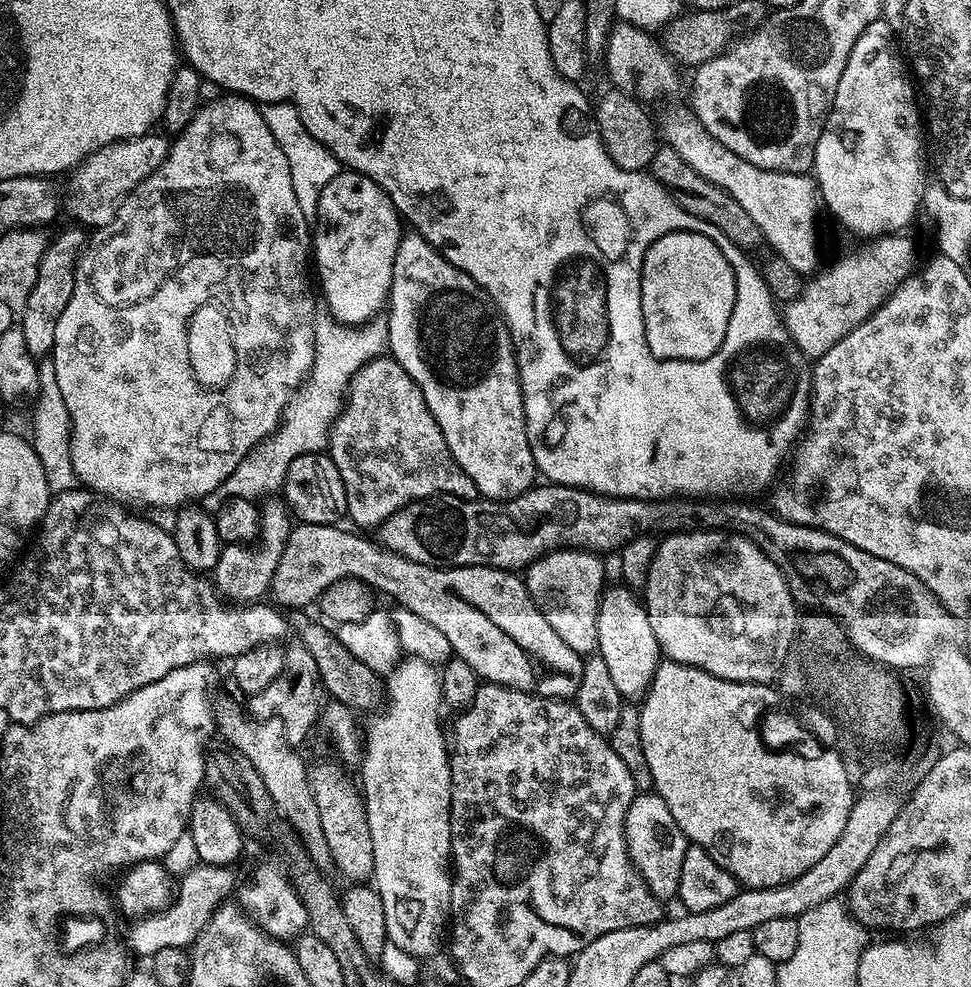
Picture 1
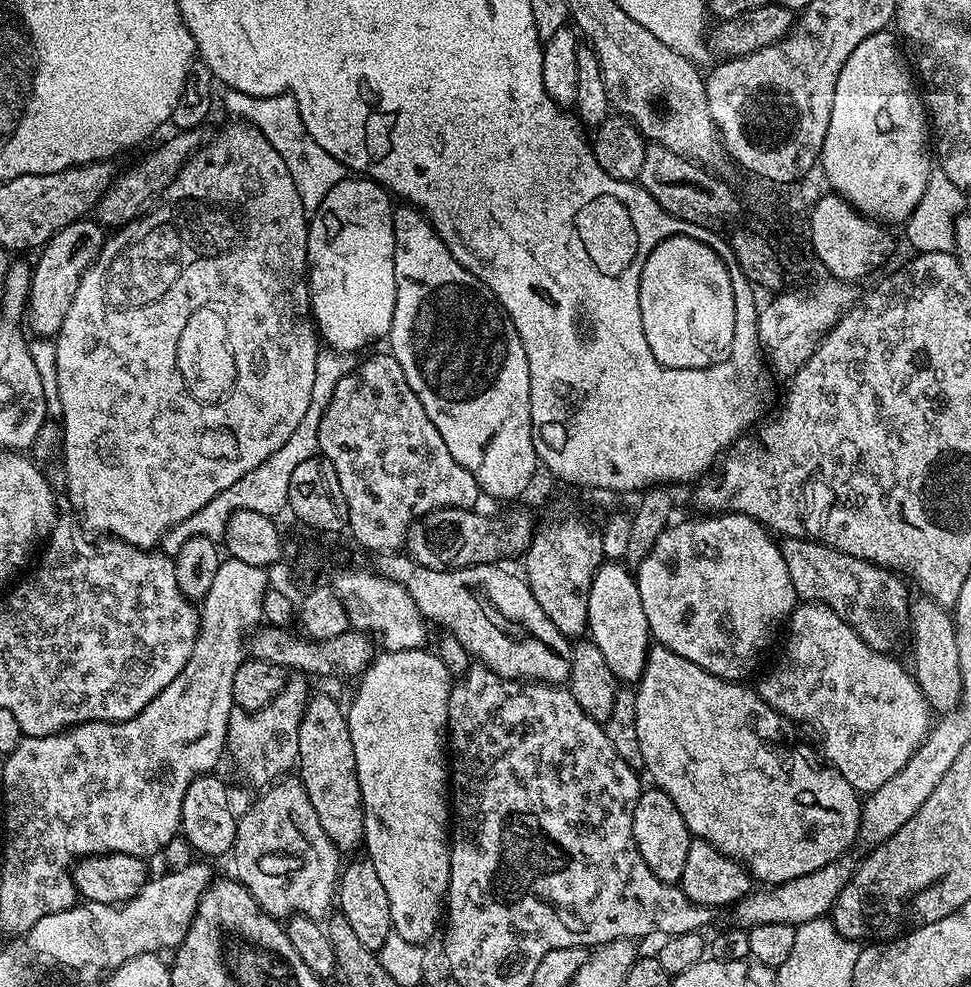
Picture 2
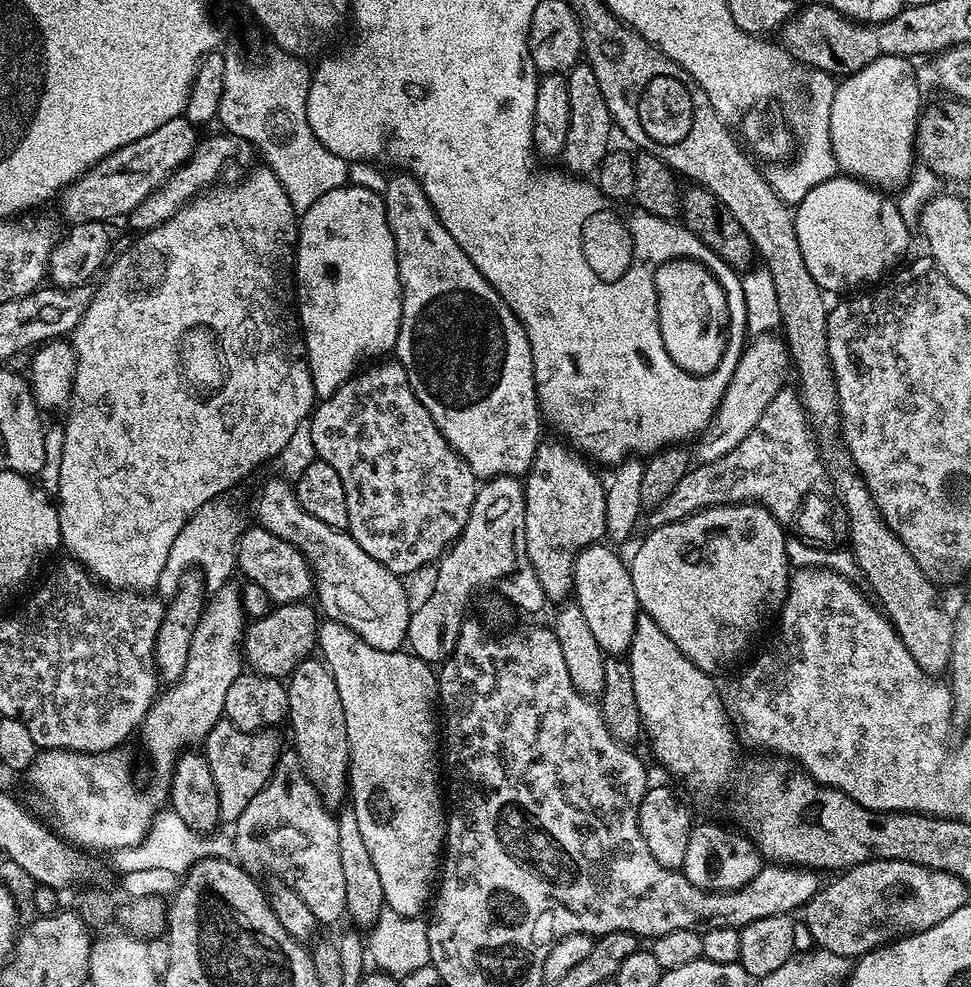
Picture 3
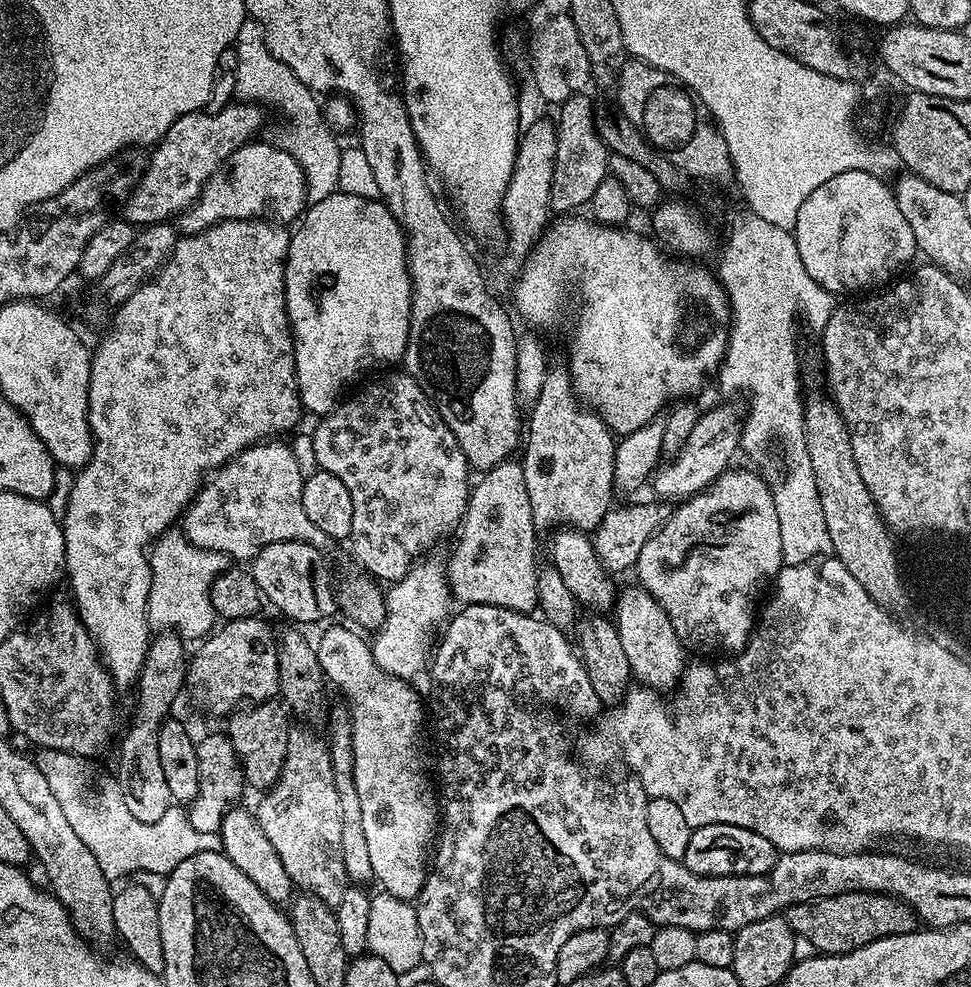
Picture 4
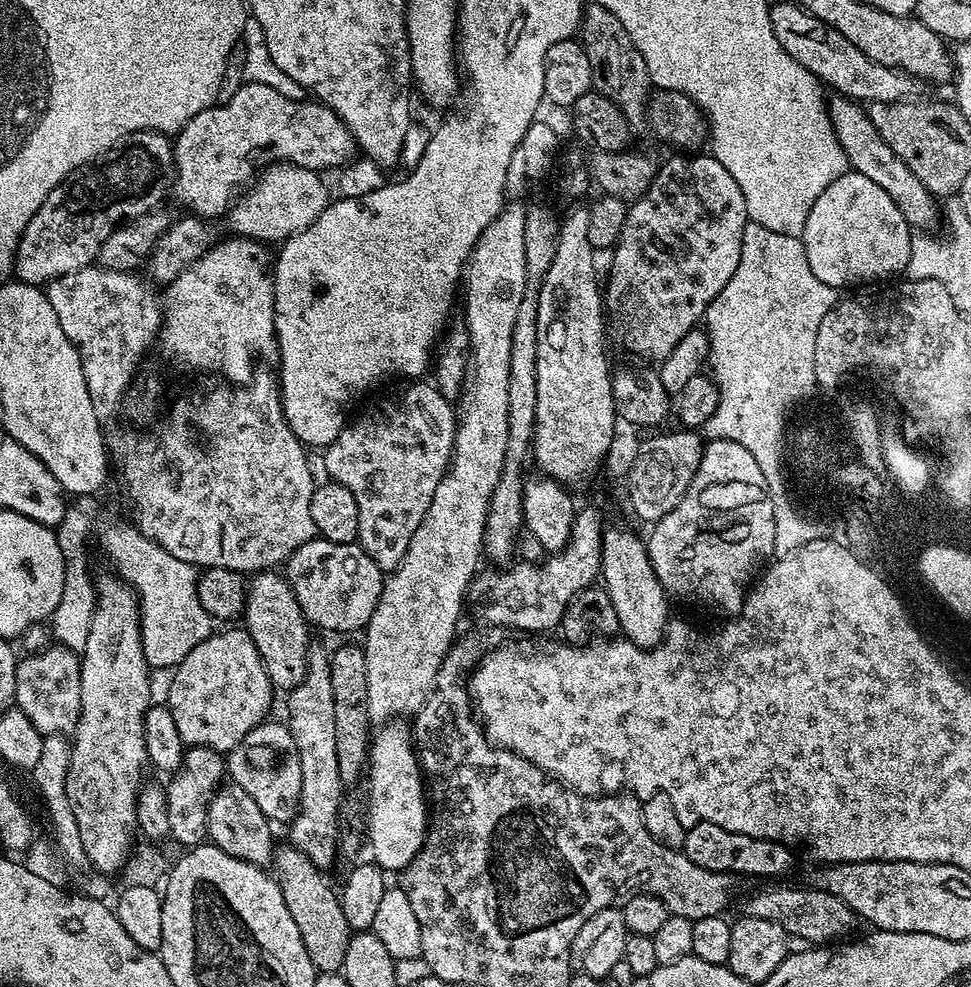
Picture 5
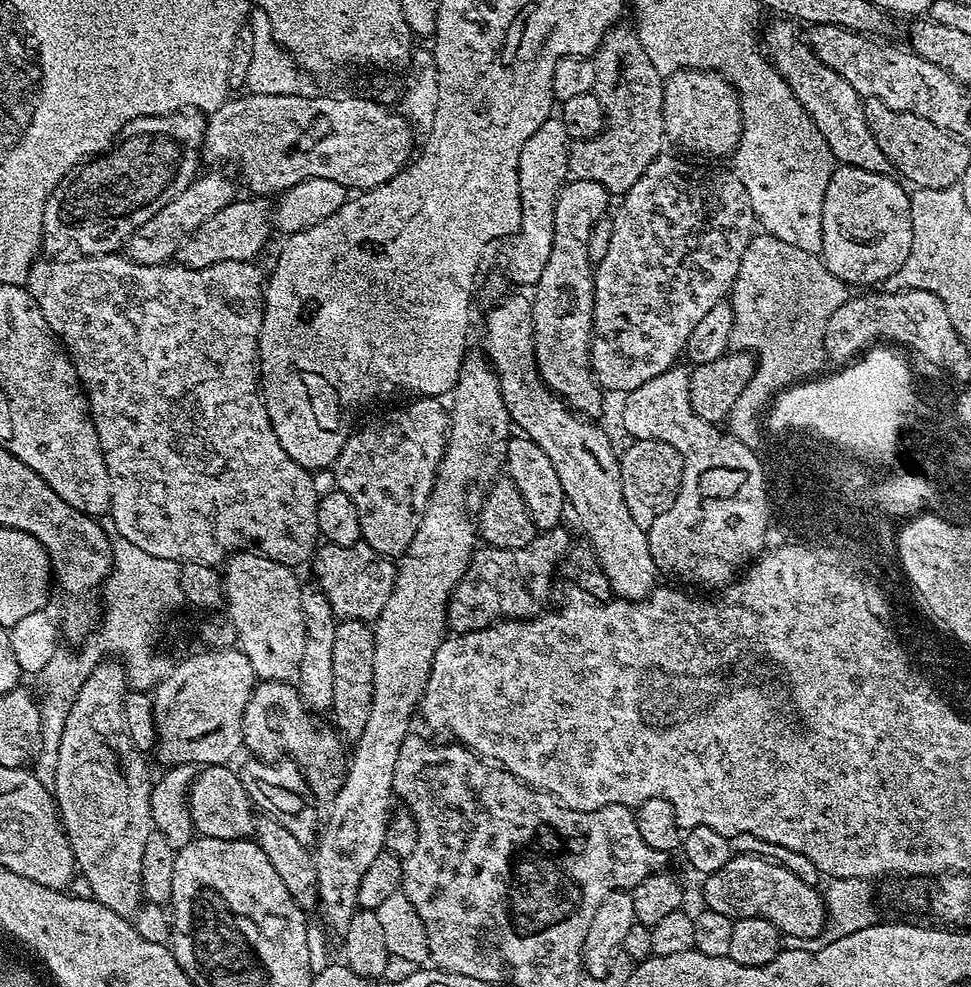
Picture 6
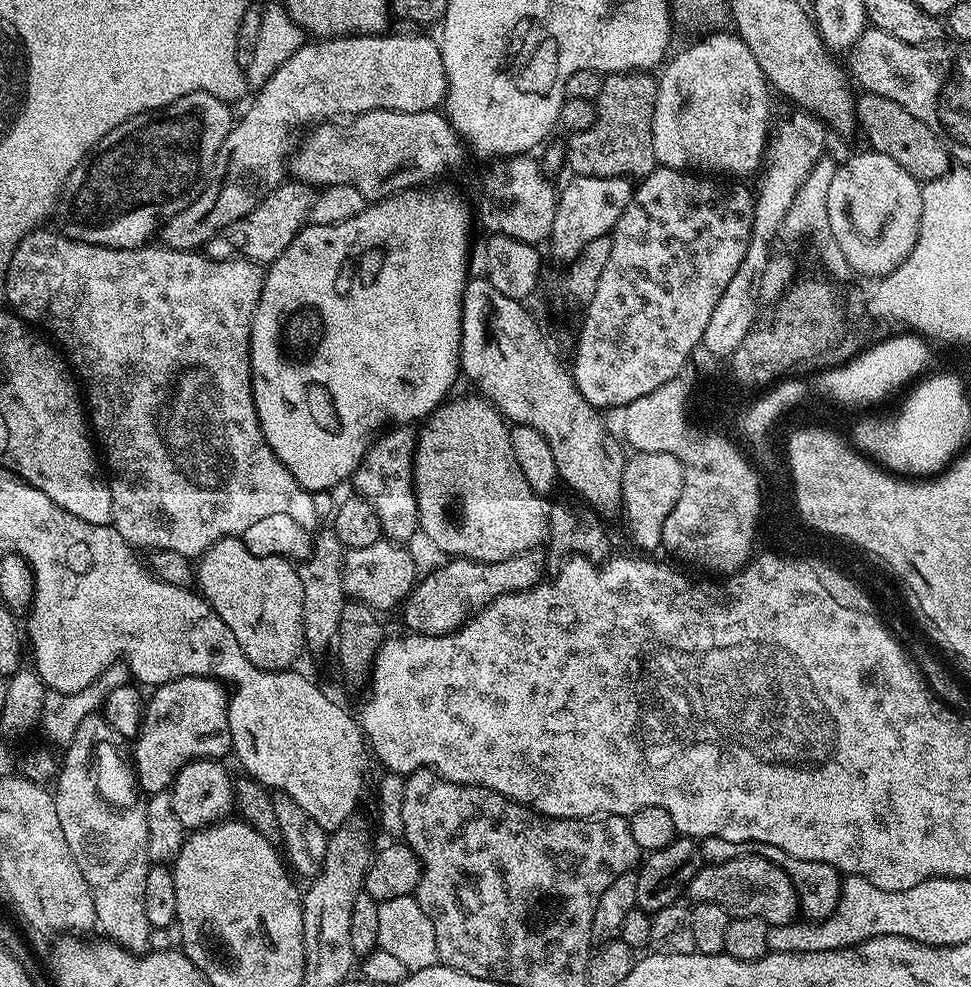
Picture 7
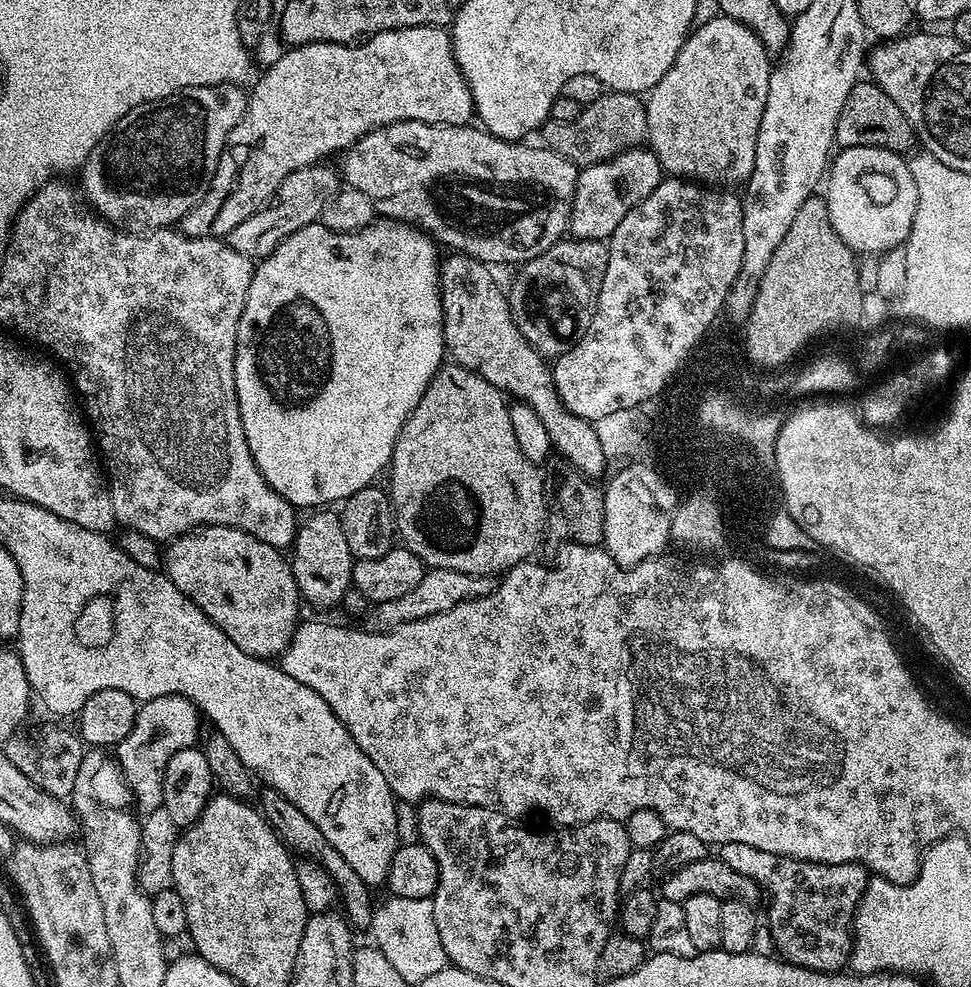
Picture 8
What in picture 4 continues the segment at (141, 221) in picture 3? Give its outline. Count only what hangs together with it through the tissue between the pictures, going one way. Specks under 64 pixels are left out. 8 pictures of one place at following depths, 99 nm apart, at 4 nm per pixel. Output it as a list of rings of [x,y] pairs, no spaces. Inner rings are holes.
[[[256,143],[242,144],[225,155],[204,185],[194,205],[197,225],[200,228],[223,224],[226,220],[251,217],[251,212],[258,211],[263,204],[268,208],[288,204],[288,212],[293,218],[299,217],[305,211],[304,175],[296,159],[286,155],[285,149],[275,143]]]

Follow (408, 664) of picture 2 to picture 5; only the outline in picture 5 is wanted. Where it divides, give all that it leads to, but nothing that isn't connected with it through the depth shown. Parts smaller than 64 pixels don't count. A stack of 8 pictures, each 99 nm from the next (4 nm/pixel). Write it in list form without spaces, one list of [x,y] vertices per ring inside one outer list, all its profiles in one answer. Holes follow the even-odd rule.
[[[389,721],[385,725],[381,725],[371,737],[371,741],[369,743],[369,758],[367,761],[367,769],[366,769],[366,782],[368,780],[368,836],[366,832],[366,840],[372,843],[372,856],[371,859],[374,863],[379,866],[379,868],[383,868],[385,873],[388,874],[399,874],[403,872],[404,867],[410,863],[411,860],[414,859],[419,852],[424,849],[424,837],[428,834],[428,825],[430,823],[430,804],[426,799],[426,781],[422,775],[422,769],[420,766],[420,762],[415,751],[415,747],[412,741],[412,732],[411,729],[408,729],[402,725],[401,721]]]

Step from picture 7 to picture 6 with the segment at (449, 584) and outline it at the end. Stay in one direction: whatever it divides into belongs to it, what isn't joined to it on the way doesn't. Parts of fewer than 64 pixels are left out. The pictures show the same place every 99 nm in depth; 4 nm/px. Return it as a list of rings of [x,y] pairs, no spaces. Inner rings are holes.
[[[564,526],[541,531],[527,548],[480,546],[448,599],[448,627],[453,633],[477,632],[497,620],[526,620],[549,607],[552,575],[570,552]]]

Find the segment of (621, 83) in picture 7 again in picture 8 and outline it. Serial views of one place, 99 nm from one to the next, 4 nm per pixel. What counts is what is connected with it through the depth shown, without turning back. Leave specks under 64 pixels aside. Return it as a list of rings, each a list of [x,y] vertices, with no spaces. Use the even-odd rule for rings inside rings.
[[[608,90],[594,102],[583,105],[580,116],[574,118],[574,122],[558,122],[551,118],[545,120],[542,125],[543,132],[543,143],[546,147],[552,152],[562,154],[562,158],[566,158],[571,164],[587,166],[598,162],[606,162],[626,150],[641,147],[647,141],[648,128],[645,101],[634,92],[613,92]]]

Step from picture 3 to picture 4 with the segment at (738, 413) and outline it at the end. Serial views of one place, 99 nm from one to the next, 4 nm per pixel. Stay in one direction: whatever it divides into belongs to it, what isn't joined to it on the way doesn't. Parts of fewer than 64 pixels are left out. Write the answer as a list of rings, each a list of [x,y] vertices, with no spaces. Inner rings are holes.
[[[728,404],[722,405],[721,408],[712,408],[709,412],[701,411],[698,422],[694,430],[690,430],[690,438],[686,438],[682,450],[671,462],[661,463],[651,477],[650,485],[652,484],[653,490],[660,495],[657,497],[668,502],[672,502],[675,496],[690,498],[714,483],[729,467],[728,459],[735,452],[737,454],[740,448],[741,427],[741,413],[736,413]]]

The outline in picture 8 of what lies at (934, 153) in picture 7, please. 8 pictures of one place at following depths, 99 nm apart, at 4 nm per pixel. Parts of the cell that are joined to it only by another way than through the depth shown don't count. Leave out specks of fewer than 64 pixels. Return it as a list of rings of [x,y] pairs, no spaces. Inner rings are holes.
[[[872,80],[857,81],[851,88],[846,105],[838,116],[835,136],[836,144],[843,149],[870,146],[906,154],[913,144],[914,147],[916,144],[915,128],[912,123],[902,113],[901,107]]]

